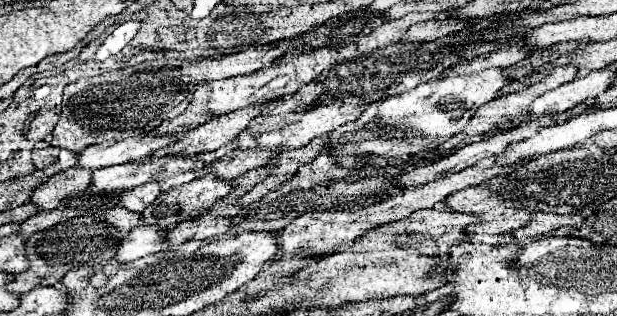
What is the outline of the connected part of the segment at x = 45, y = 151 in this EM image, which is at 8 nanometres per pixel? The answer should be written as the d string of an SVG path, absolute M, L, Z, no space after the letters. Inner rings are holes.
M39 141L39 143L35 145L35 149L33 149L33 165L35 165L35 169L45 169L45 167L49 167L51 163L55 163L57 157L59 157L59 151L61 151L61 149L55 149L55 147L51 147L49 143Z

